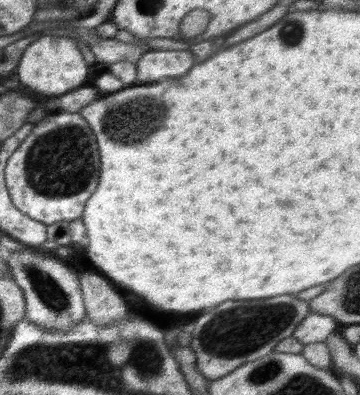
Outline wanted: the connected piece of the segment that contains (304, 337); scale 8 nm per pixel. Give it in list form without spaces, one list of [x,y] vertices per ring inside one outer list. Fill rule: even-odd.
[[[311,312],[301,324],[295,328],[292,336],[304,345],[313,342],[325,342],[333,330],[341,330],[342,326],[332,316]]]

